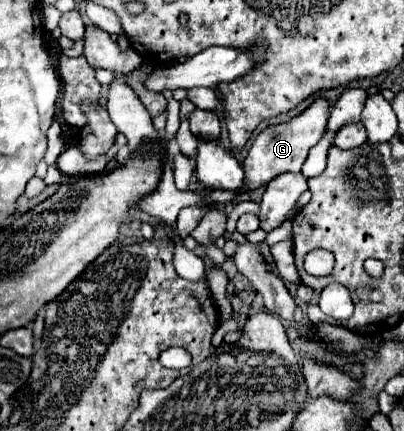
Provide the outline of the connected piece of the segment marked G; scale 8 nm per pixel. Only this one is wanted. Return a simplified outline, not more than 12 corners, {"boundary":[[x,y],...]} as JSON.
{"boundary":[[318,99],[292,121],[264,129],[243,162],[240,191],[208,191],[228,203],[300,173],[326,131],[330,103]]}

